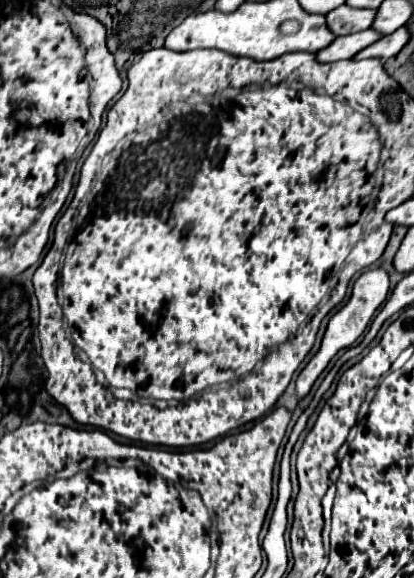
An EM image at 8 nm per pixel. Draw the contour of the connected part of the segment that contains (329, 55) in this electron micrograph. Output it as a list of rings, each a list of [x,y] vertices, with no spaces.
[[[367,29],[367,31],[345,35],[345,37],[337,37],[333,41],[333,45],[329,45],[329,49],[317,53],[317,59],[323,61],[323,63],[333,63],[333,61],[341,61],[341,59],[353,59],[359,51],[363,51],[369,45],[373,45],[381,37],[383,35],[377,33],[375,29]]]

